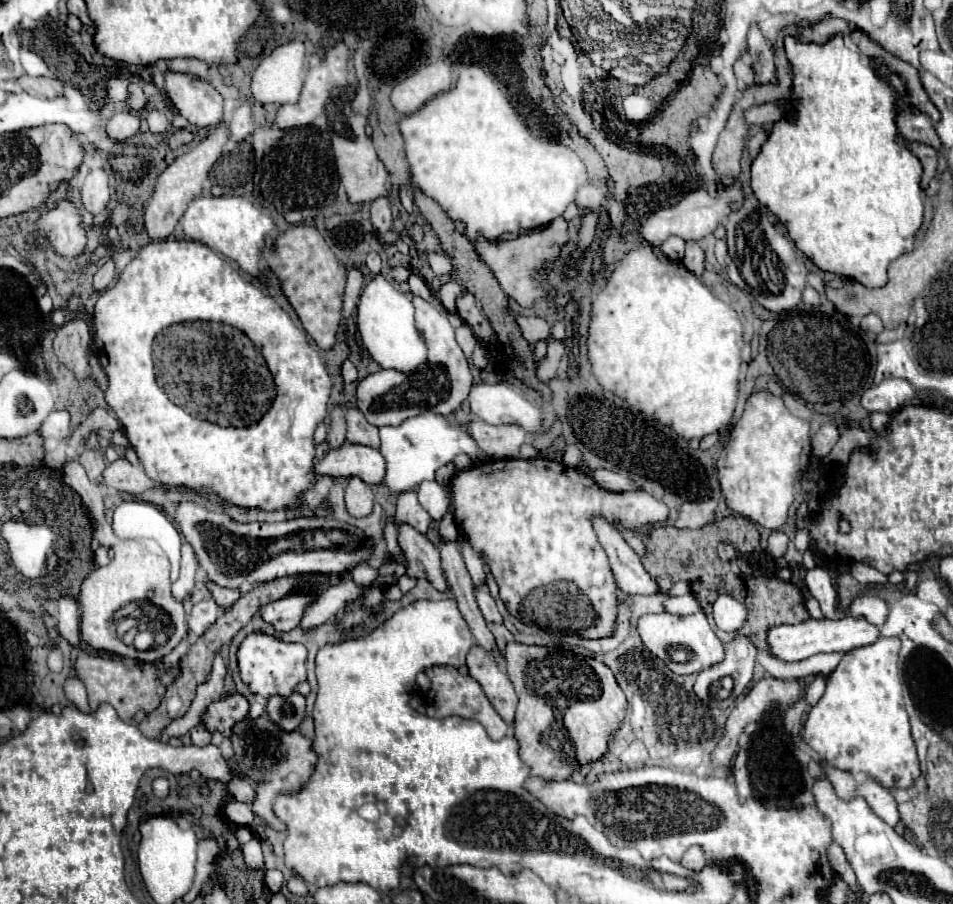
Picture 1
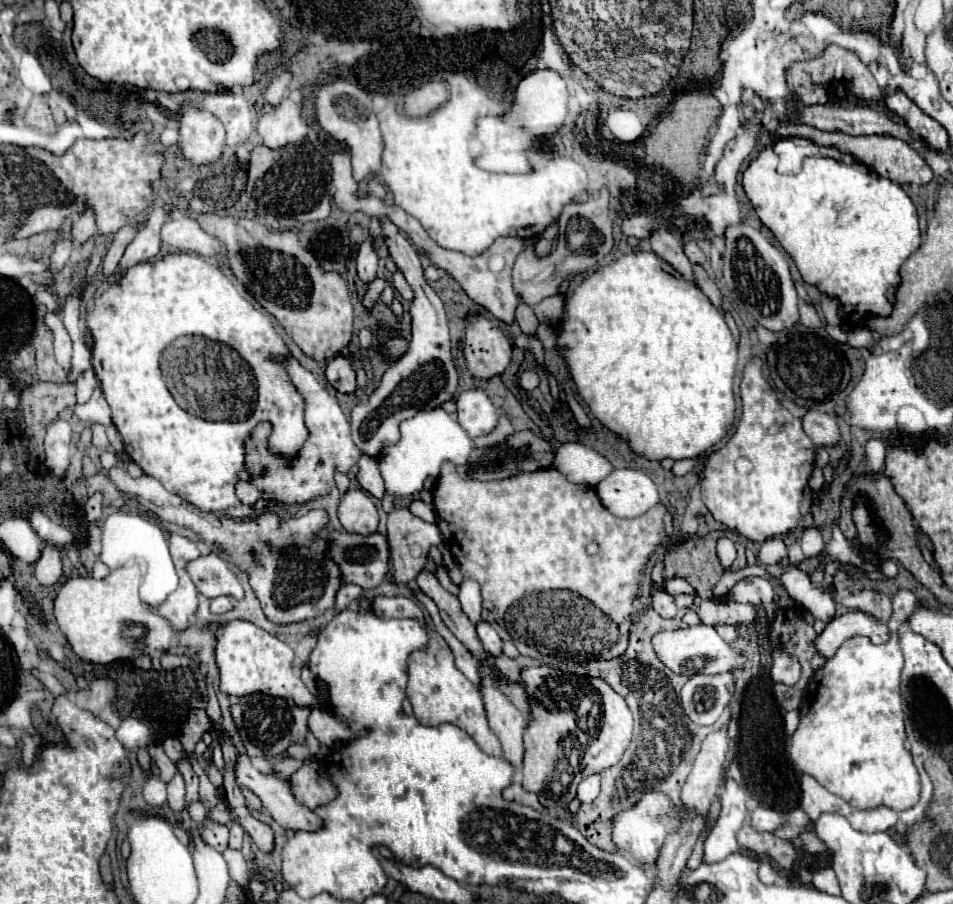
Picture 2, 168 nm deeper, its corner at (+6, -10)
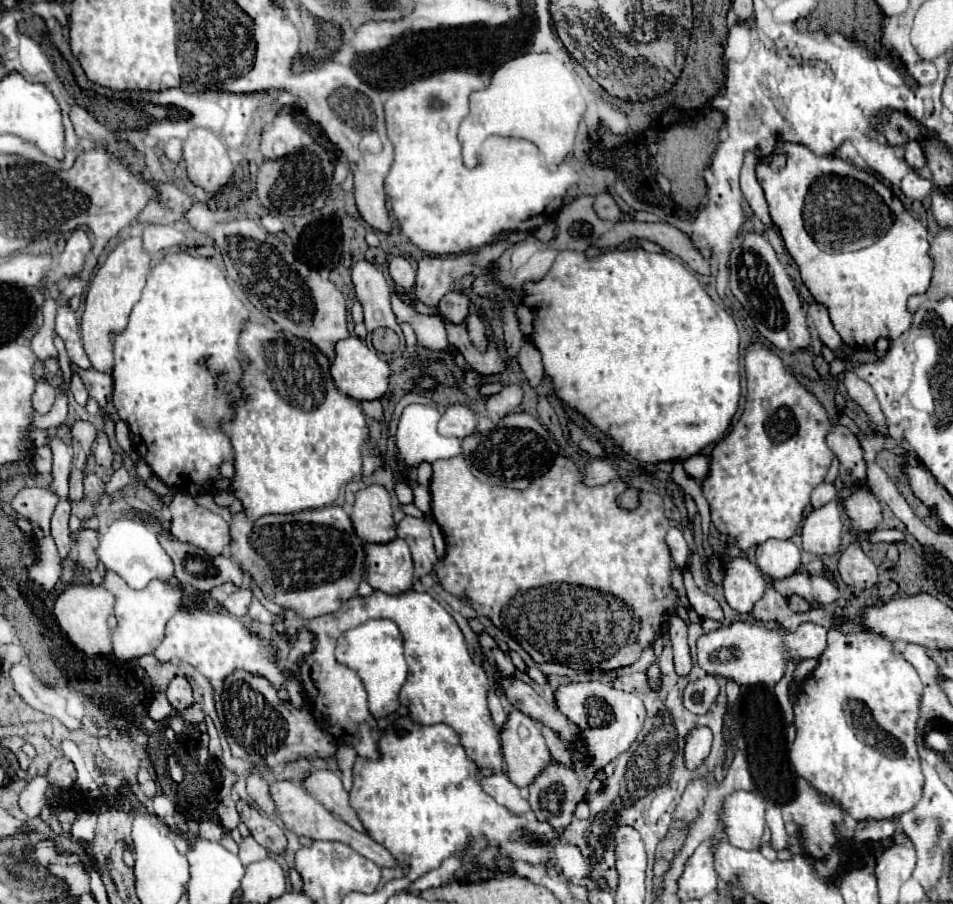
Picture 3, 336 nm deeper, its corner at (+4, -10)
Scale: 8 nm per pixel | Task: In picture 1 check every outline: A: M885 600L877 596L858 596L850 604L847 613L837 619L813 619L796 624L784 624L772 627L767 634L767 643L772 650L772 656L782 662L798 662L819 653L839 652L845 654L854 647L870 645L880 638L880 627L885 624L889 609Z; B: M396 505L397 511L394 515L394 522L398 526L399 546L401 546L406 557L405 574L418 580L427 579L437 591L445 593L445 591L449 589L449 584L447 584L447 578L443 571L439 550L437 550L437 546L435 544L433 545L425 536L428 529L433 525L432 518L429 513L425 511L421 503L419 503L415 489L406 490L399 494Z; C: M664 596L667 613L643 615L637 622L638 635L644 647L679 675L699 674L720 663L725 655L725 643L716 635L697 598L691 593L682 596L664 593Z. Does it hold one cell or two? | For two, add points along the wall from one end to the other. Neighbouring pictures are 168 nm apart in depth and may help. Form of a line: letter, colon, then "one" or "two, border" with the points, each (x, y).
A: two, border (847, 613), (861, 615), (879, 628)
B: two, border (398, 526), (403, 523), (410, 524), (424, 534)
C: two, border (701, 610), (699, 609), (685, 615), (667, 613)

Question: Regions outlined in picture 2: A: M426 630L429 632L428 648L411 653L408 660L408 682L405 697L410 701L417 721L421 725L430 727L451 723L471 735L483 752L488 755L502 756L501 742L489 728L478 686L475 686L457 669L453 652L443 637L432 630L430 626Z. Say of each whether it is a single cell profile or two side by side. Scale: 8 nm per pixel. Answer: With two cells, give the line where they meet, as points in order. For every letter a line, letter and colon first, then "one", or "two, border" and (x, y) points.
A: one

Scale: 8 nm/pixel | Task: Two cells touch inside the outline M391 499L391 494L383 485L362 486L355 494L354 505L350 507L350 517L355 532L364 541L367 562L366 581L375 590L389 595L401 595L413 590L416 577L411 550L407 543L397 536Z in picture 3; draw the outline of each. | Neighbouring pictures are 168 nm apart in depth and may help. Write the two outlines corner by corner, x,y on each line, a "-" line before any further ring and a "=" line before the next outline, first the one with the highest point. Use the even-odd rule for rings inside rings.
383,485
362,486
356,492
350,517
364,544
387,544
398,538
391,499
=
395,538
387,544
364,544
367,580
375,590
389,595
401,595
413,590
416,577
409,546

